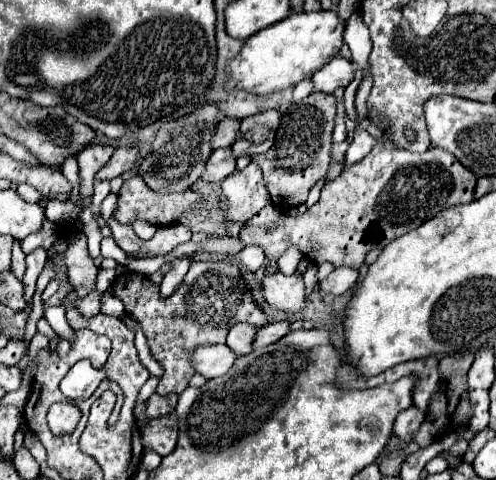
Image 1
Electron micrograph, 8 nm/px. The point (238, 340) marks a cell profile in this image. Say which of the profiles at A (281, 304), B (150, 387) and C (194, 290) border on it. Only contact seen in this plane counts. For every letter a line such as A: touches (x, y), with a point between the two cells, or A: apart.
A: apart
B: apart
C: touches (238, 322)

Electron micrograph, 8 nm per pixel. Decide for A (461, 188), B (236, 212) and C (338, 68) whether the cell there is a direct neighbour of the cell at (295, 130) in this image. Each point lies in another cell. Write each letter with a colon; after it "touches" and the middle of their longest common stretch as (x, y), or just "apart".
A: touches (275, 207)
B: touches (262, 179)
C: touches (323, 92)

